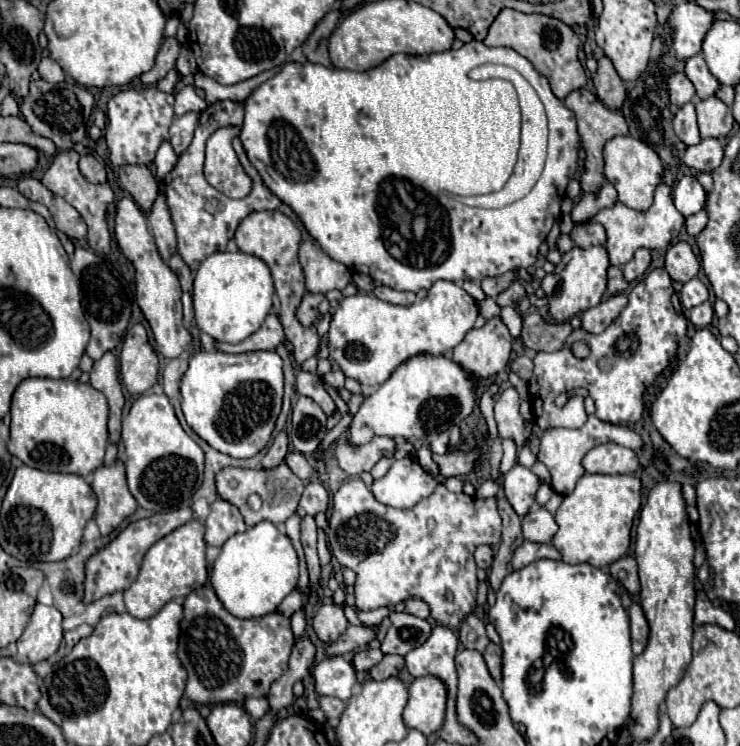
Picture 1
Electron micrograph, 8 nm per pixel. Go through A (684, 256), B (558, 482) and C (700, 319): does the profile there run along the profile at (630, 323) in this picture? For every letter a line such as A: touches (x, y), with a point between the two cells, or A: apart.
A: touches (670, 276)
B: touches (611, 423)
C: touches (687, 318)

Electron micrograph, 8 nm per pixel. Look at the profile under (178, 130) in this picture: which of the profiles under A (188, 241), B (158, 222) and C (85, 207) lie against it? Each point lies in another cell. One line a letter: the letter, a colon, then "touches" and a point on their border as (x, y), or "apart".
A: touches (193, 134)
B: apart
C: apart

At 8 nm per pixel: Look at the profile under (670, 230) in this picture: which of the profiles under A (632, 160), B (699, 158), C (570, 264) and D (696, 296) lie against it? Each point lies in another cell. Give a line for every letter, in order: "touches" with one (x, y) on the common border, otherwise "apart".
A: touches (641, 210)
B: apart
C: touches (607, 255)
D: apart

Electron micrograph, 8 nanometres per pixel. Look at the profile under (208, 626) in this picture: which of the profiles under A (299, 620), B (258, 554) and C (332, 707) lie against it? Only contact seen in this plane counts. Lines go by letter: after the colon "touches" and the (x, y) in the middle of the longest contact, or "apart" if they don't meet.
A: touches (291, 629)
B: touches (231, 612)
C: apart

